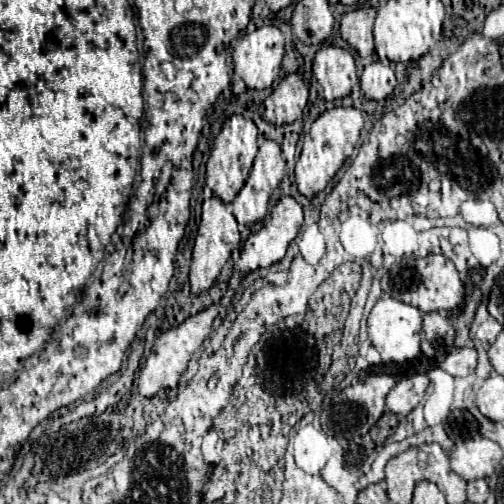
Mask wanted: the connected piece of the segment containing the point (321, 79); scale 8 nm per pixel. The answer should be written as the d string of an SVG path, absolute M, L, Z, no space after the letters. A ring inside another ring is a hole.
M322 45L314 57L314 79L326 101L350 95L358 83L356 65L350 51L334 45Z

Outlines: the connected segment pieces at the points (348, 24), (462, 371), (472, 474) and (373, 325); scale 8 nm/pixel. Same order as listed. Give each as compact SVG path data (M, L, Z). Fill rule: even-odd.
M358 7L354 11L346 11L340 19L340 35L346 39L360 57L368 57L374 51L372 41L372 25L374 25L376 9L374 7Z
M474 347L456 349L438 367L454 377L466 377L476 369L476 349Z
M468 439L454 447L450 453L450 465L462 479L472 481L490 477L502 459L502 449L490 439Z
M382 297L368 315L368 339L374 349L380 353L384 363L402 363L420 355L420 327L422 327L422 313L402 301L392 297Z

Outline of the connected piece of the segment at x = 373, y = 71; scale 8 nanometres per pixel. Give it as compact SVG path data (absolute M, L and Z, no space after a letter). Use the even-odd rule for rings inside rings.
M380 61L366 65L362 71L362 77L360 77L360 87L368 99L374 99L374 101L386 99L396 87L394 69Z

